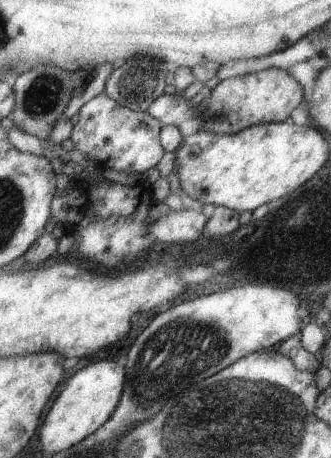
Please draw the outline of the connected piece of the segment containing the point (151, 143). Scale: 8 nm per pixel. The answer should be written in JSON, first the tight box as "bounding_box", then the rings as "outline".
{"bounding_box":[70,91,166,175],"outline":[[[103,91],[87,101],[78,113],[80,119],[73,126],[70,139],[74,143],[74,149],[95,159],[97,167],[143,175],[148,169],[154,168],[166,153],[159,139],[162,123],[148,111],[134,112],[121,107]]]}

